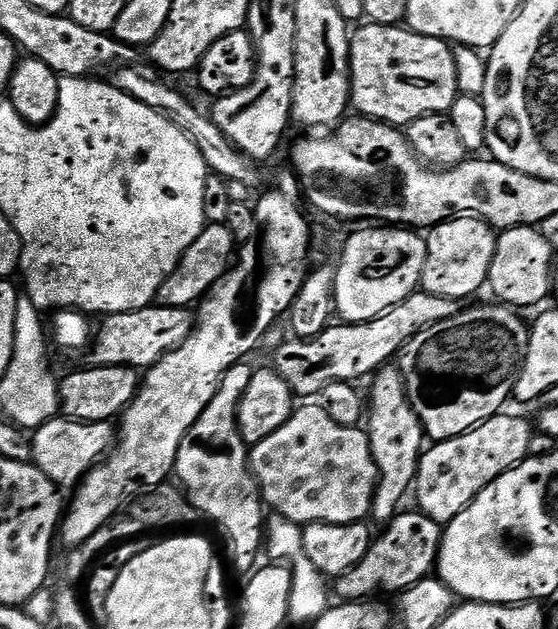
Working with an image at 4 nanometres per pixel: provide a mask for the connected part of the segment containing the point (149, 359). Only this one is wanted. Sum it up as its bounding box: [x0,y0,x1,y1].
[91,304,196,372]

